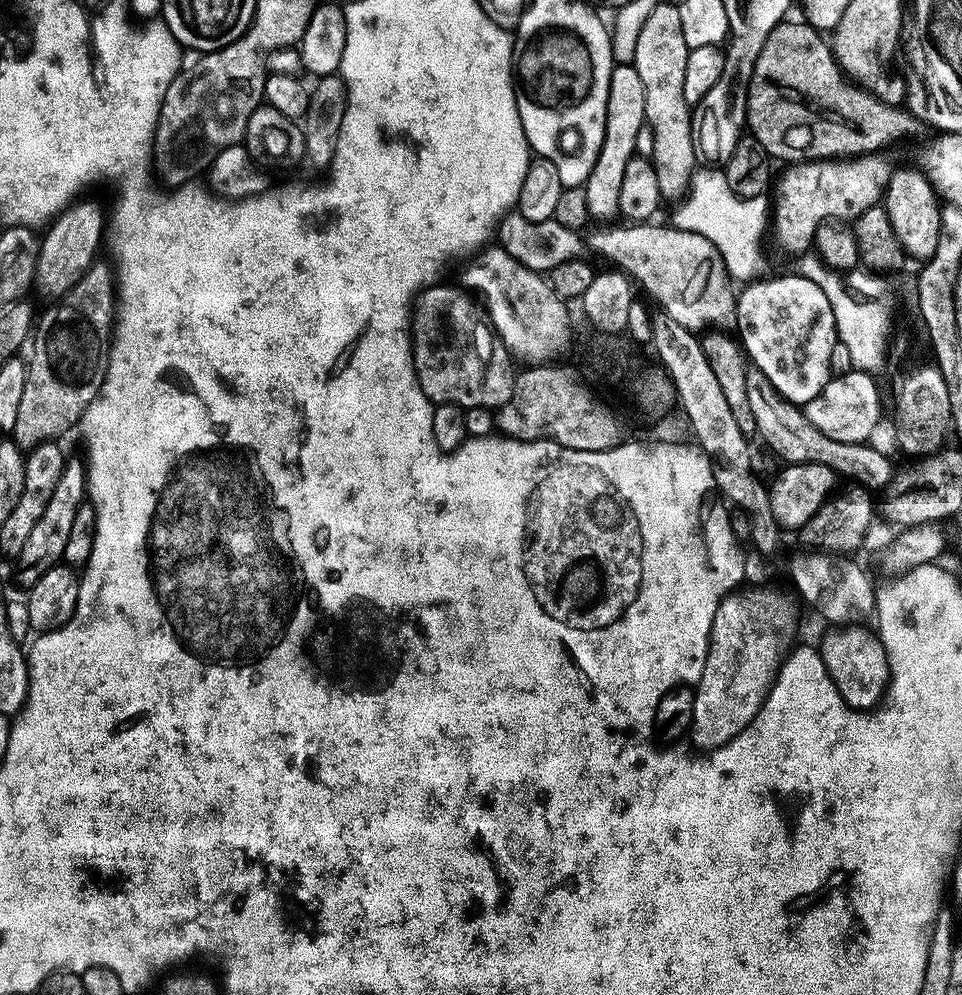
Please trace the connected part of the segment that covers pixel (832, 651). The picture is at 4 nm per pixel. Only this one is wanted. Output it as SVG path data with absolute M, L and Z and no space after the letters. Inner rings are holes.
M836 626L828 630L818 644L818 651L832 684L837 692L842 694L845 703L851 708L871 710L880 703L888 687L888 655L884 649L883 639L877 633L875 636L868 628L856 627L860 626Z

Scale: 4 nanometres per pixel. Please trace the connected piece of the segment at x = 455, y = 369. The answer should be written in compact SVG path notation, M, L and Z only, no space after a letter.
M433 286L424 289L414 304L412 360L416 364L416 377L420 388L428 395L433 405L459 404L465 410L472 407L500 410L511 402L514 394L517 374L517 369L512 368L514 357L500 339L500 333L492 327L491 319L481 301L476 301L472 297L475 295L463 287L444 287Z

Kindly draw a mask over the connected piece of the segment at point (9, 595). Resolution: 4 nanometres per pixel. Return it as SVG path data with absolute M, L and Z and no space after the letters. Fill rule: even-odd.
M69 459L65 465L62 478L59 479L54 493L51 495L50 502L38 518L37 525L34 526L33 532L26 540L26 545L15 557L14 564L14 584L21 590L15 590L14 587L6 587L1 596L7 603L23 599L23 592L32 588L34 582L46 572L47 569L55 567L62 559L66 548L67 536L70 534L71 523L74 522L74 514L83 503L86 496L87 473L83 461L80 459Z

